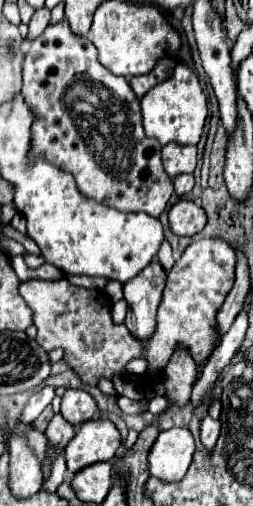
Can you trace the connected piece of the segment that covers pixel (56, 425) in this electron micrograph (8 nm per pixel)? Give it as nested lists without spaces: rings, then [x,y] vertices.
[[[55,414],[55,416],[53,416],[53,420],[49,422],[49,426],[47,426],[45,432],[49,432],[49,440],[57,446],[57,454],[63,450],[63,446],[65,446],[65,444],[73,438],[73,434],[75,434],[73,426],[71,426],[61,414]]]

